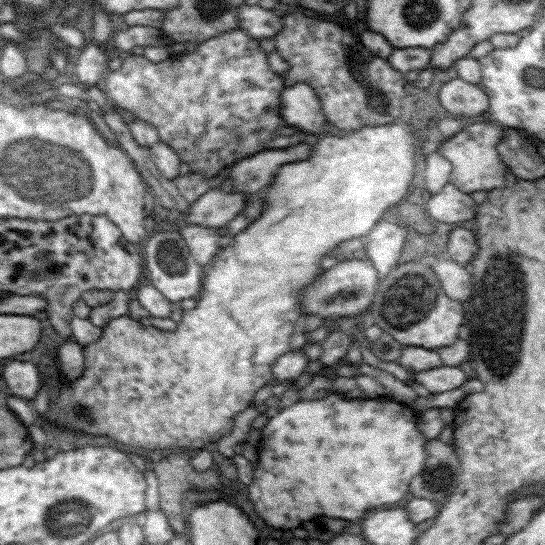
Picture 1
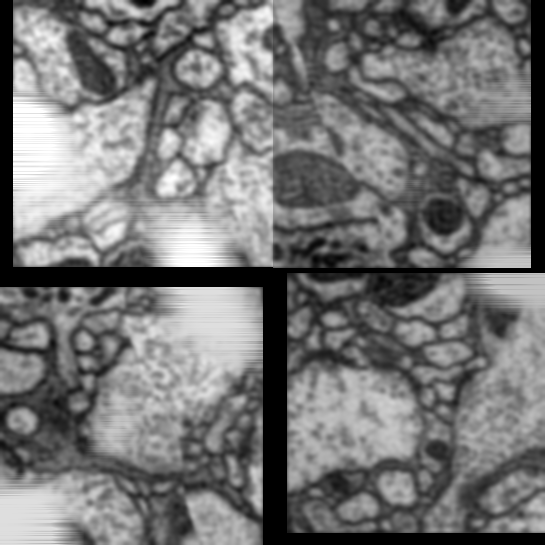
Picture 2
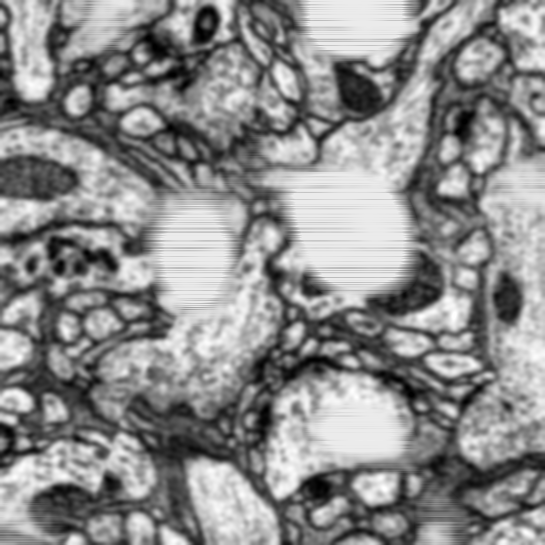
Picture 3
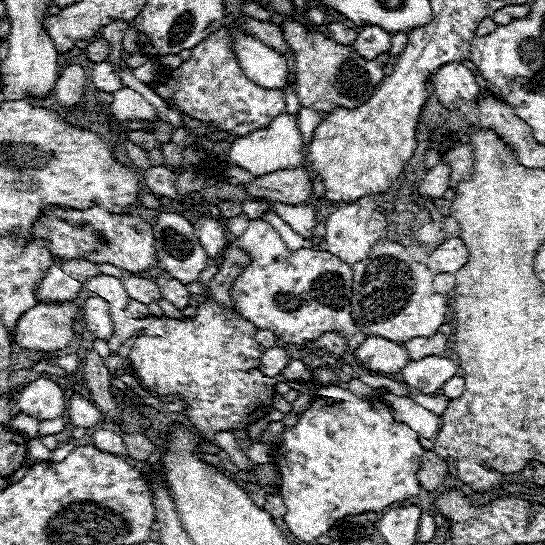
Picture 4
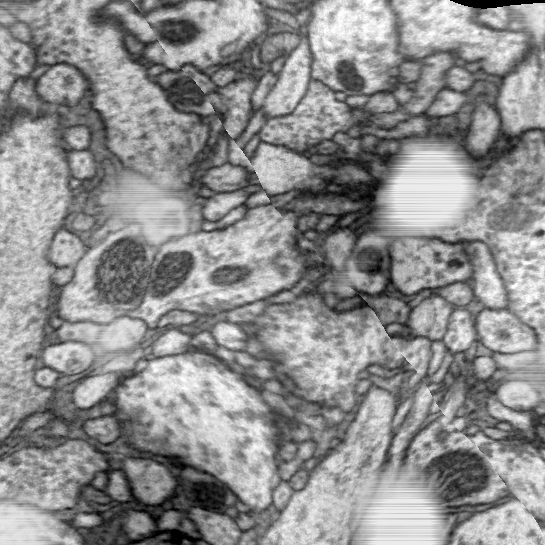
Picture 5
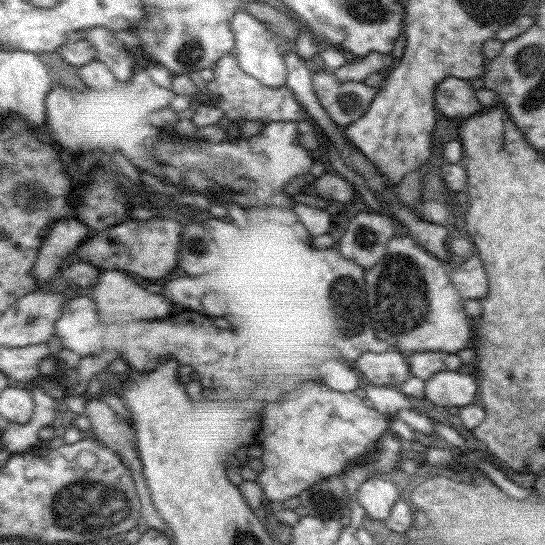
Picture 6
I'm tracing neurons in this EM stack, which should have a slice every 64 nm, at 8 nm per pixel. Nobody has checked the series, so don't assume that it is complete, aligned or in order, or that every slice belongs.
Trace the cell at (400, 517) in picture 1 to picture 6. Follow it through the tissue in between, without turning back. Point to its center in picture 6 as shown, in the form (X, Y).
(375, 497)

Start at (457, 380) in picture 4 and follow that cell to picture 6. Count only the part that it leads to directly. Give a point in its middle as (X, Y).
(471, 415)

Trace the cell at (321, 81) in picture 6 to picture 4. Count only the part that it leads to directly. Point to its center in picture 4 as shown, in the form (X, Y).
(329, 75)

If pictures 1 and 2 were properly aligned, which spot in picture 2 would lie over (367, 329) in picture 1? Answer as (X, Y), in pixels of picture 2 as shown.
(363, 304)

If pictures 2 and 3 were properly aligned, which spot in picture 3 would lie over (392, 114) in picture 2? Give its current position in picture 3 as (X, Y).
(142, 148)

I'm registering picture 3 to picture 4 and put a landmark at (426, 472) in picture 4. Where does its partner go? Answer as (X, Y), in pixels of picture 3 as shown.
(413, 432)

